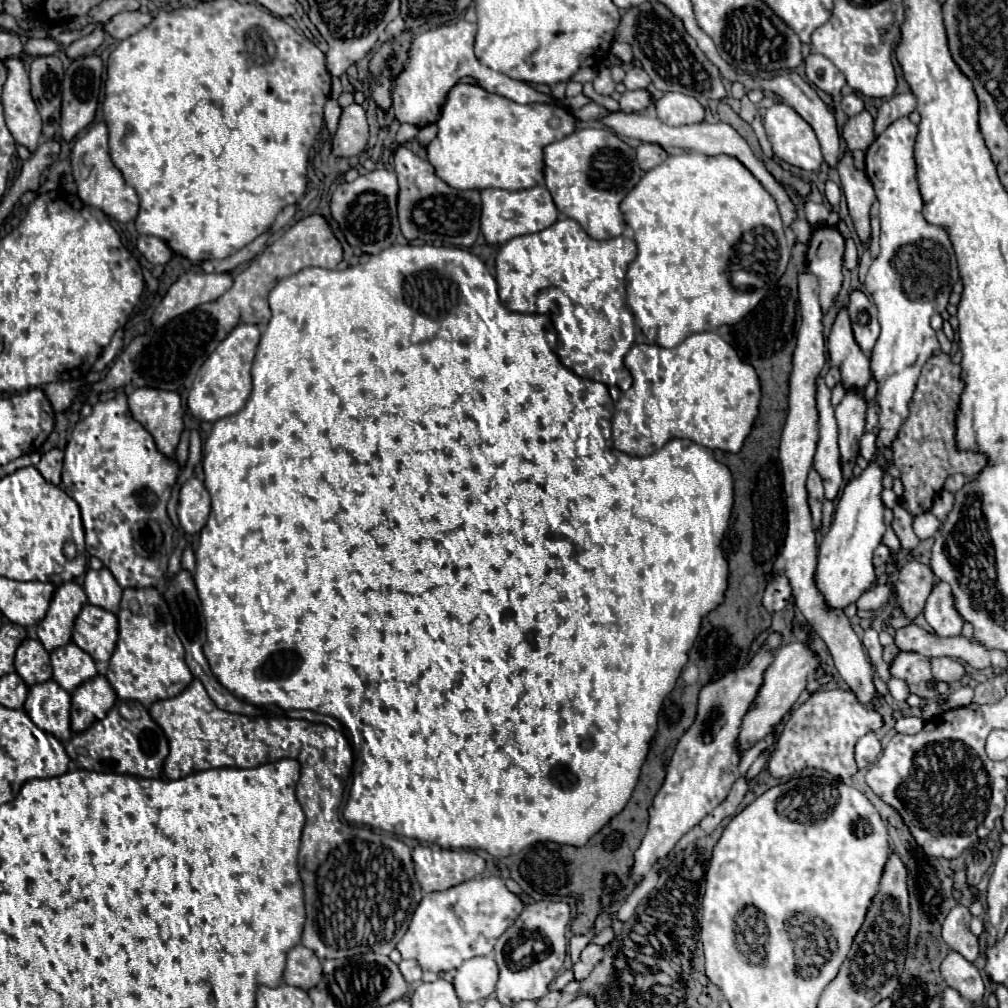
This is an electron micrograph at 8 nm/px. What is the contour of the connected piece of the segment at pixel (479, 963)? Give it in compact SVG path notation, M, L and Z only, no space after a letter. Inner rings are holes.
M477 956L465 960L461 968L457 968L453 986L457 990L459 1000L477 1002L485 1000L495 992L495 984L499 978L499 968L491 956Z

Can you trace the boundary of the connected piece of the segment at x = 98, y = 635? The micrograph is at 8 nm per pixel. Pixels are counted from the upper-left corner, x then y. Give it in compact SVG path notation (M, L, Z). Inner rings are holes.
M85 604L75 620L73 642L95 662L107 662L117 642L117 616L109 610Z

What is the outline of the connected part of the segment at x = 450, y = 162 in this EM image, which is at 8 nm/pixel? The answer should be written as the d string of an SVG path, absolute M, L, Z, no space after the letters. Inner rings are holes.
M455 84L441 108L437 120L437 136L427 144L427 160L433 164L437 176L455 190L525 190L543 184L543 148L551 142L563 140L575 130L575 116L565 108L551 104L517 104L499 94L491 94L479 86ZM551 118L559 118L559 126L549 126Z

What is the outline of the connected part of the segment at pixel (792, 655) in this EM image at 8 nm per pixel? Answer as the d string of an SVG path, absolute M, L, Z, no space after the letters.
M791 642L791 644L781 646L775 652L775 662L765 672L765 682L763 682L759 694L757 694L757 702L755 702L755 706L751 708L751 712L745 716L745 720L741 724L741 734L739 734L739 748L741 750L747 750L755 742L763 740L773 730L773 726L777 722L781 722L781 718L791 710L795 700L805 690L807 678L817 672L819 662L821 662L819 654L813 652L809 648L809 644L805 644L805 642Z

